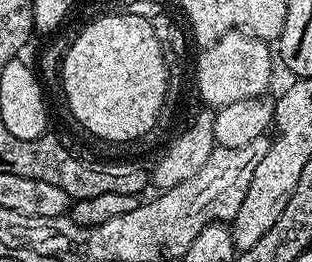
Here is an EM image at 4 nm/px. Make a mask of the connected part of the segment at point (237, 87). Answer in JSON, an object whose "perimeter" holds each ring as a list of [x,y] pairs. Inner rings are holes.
{"perimeter":[[[230,31],[220,41],[205,48],[198,59],[198,95],[203,104],[211,109],[232,105],[232,101],[257,99],[267,94],[270,74],[274,63],[270,60],[272,47],[269,42],[257,39],[245,31]]]}

